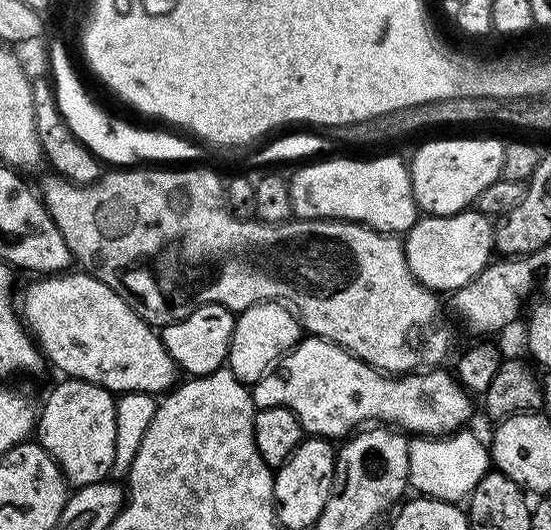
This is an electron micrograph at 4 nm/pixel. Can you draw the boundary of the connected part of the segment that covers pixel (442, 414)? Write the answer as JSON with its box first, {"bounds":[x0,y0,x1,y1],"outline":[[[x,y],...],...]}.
{"bounds":[251,335,473,441],"outline":[[[309,335],[302,338],[301,342],[296,343],[293,348],[284,355],[283,358],[277,362],[276,365],[271,367],[258,383],[252,384],[251,394],[253,397],[254,408],[260,409],[263,407],[285,407],[291,413],[295,413],[297,420],[301,422],[302,432],[306,436],[316,437],[318,439],[328,439],[330,441],[341,441],[346,437],[354,434],[358,429],[364,428],[366,425],[392,425],[394,428],[400,429],[402,432],[408,433],[413,437],[440,437],[442,435],[451,435],[455,431],[462,430],[466,426],[465,423],[473,415],[473,403],[468,391],[462,387],[456,374],[452,370],[445,371],[446,369],[426,369],[416,373],[407,375],[390,375],[376,371],[371,365],[367,365],[362,359],[357,359],[347,349],[343,349],[339,345],[335,345],[326,339],[320,339],[318,335]]]}

